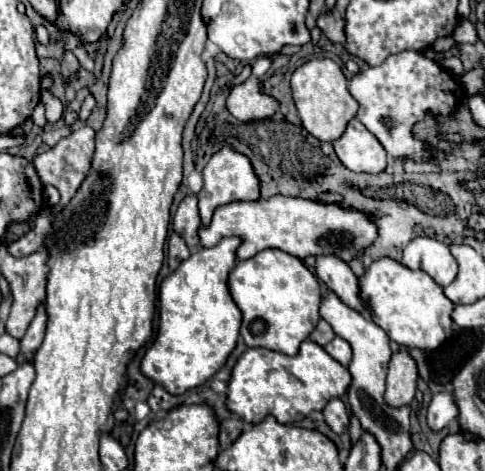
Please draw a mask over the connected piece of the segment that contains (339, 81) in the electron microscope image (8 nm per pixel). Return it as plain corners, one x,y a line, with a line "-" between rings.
311,59
295,69
291,77
291,89
303,127
319,141
337,141
337,137
345,133
345,125
349,125
349,121
357,115
359,105
347,89
347,79
341,67
333,59

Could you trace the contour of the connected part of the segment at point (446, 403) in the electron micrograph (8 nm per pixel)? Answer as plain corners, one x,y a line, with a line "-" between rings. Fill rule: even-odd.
441,391
433,395
427,409
427,423
433,431
443,429
451,419
457,419
457,401
453,401
451,391

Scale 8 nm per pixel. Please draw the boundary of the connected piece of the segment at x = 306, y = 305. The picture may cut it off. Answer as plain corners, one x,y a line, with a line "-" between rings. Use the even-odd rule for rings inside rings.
265,249
251,259
237,261
229,275
229,291
243,313
241,335
247,347
263,347
297,355
301,341
315,329
321,305
321,287
317,277
305,267
299,257
281,249

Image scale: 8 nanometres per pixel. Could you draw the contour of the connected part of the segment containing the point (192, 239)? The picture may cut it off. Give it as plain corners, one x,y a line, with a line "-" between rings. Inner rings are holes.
187,195
175,213
173,219
173,231
183,237
183,241
189,245
189,249
199,247
199,209
197,209
197,197

